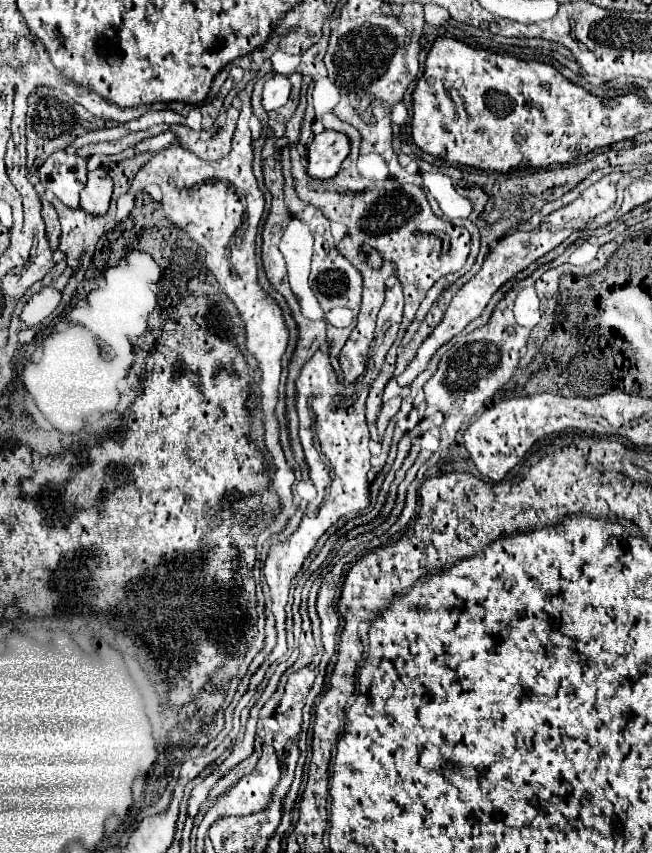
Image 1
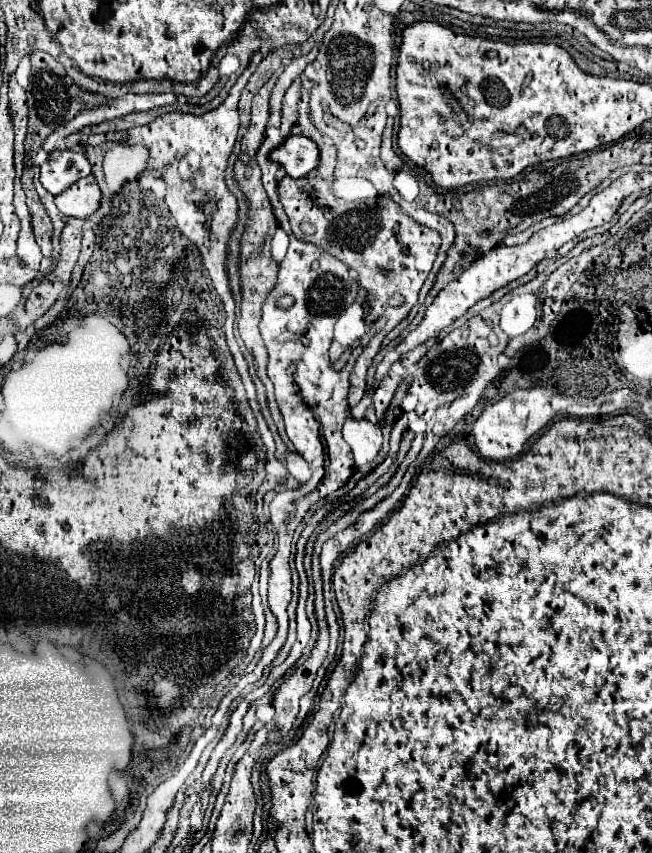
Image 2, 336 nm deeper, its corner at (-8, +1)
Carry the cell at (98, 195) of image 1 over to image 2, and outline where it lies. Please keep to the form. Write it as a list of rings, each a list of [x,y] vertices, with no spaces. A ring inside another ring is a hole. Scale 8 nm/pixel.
[[[90,174],[86,178],[80,178],[78,182],[74,182],[74,186],[70,186],[70,190],[64,190],[62,194],[58,194],[54,198],[54,202],[64,216],[88,218],[92,212],[98,210],[100,188],[98,188],[94,176]]]

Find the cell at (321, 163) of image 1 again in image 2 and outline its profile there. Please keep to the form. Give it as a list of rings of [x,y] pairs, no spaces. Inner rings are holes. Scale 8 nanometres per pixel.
[[[288,136],[282,146],[270,152],[268,160],[280,164],[290,178],[302,178],[318,164],[318,148],[306,136]]]

